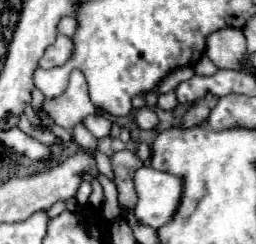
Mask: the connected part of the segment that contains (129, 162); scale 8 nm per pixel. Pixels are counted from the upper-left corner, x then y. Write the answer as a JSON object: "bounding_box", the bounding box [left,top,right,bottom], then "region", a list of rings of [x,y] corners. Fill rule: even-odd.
{"bounding_box":[112,150,144,210],"region":[[[122,150],[112,156],[114,182],[118,188],[118,202],[124,210],[134,208],[138,202],[138,196],[134,192],[134,172],[142,166],[144,166],[144,162],[130,150]]]}

